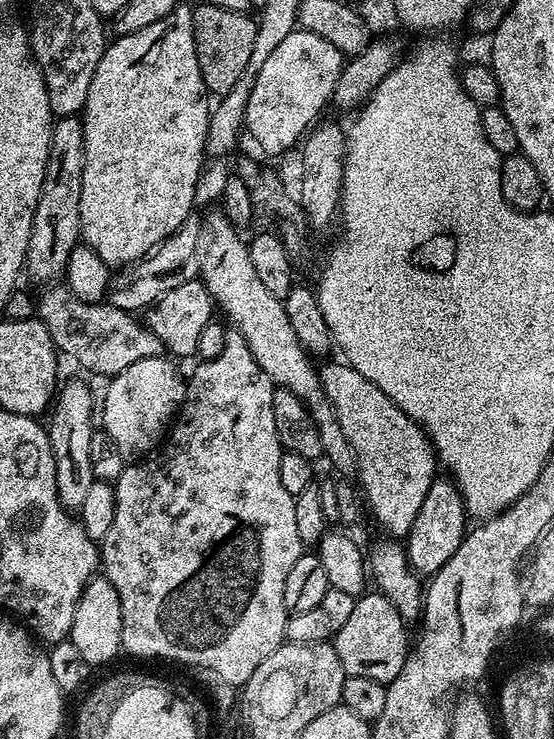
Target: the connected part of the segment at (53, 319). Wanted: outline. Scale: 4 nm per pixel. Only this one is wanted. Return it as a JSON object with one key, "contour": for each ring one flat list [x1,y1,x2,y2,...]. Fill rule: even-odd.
{"contour":[[48,286,38,296,38,319,46,326,52,343,61,353,77,360,91,375,114,377,126,366,165,355,164,344,133,313,107,302,91,304,74,298,66,286]]}

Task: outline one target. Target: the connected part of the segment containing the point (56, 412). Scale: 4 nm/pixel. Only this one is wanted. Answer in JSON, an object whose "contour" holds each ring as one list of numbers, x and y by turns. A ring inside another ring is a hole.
{"contour":[[68,380,59,385,58,395,50,409,52,421,46,427,50,446,54,454,56,470,56,492,61,502,69,510,79,510,82,502,86,502,86,494,96,481,94,466,90,463,90,442,98,431,98,411,88,389,88,380]]}

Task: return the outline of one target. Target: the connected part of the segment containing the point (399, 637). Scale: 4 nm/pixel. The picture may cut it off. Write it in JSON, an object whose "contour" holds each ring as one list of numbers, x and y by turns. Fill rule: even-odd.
{"contour":[[379,591,370,592,357,599,348,621,341,628,335,629,334,647,347,675,374,678,374,682,386,686,391,680,398,678,398,670,402,670,408,657,409,625,398,614,398,610,390,606,388,599,380,595]]}

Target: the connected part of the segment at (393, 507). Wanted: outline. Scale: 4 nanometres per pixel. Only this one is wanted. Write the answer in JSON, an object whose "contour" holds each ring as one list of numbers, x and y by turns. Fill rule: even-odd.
{"contour":[[347,362,328,364,319,369,326,398,334,406,338,426,346,434,346,442,356,455,355,475,360,476,358,488,372,516,396,538,405,537,414,525,415,515,427,491,438,476,438,457,432,441,416,421,397,406,370,378,362,378]]}

